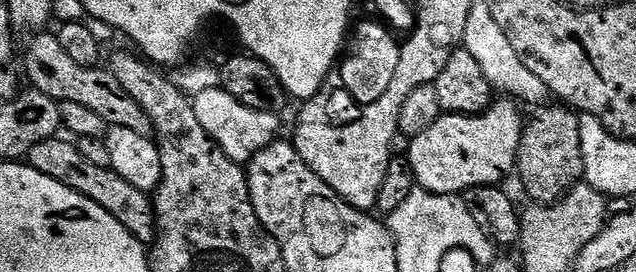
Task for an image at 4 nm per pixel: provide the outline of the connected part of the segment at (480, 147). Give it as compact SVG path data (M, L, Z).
M496 100L493 101L492 105L482 114L470 115L470 114L444 114L434 124L430 124L430 128L426 128L426 132L422 132L417 138L411 139L407 143L408 154L406 153L406 160L411 164L412 171L416 177L419 189L429 190L431 194L455 194L457 196L463 195L465 192L472 189L473 186L495 186L503 183L503 178L508 173L513 173L516 164L516 154L520 151L520 137L524 134L524 128L526 125L525 119L520 119L521 107L512 100Z

